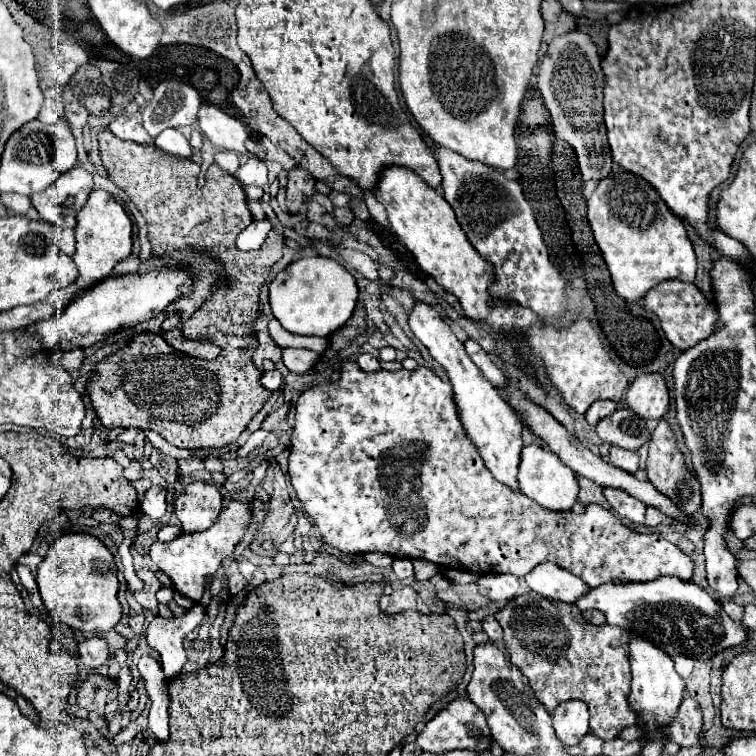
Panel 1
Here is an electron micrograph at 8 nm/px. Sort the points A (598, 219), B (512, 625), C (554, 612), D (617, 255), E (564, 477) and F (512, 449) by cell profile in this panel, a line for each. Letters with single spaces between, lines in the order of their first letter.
A D
B C
E
F

